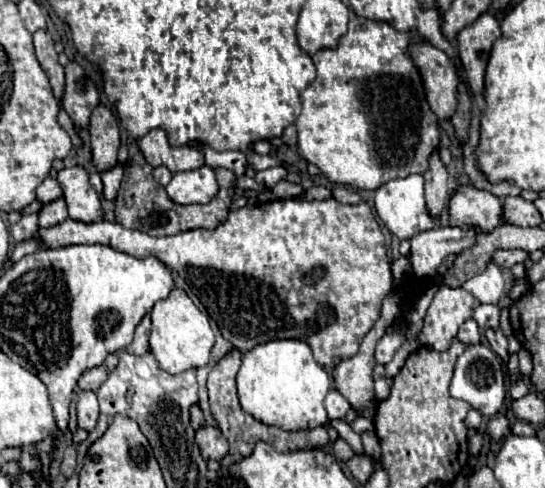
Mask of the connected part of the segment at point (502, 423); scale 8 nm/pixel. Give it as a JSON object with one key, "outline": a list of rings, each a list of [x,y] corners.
{"outline":[[[503,408],[503,410],[501,410],[501,416],[493,418],[493,420],[487,424],[487,434],[489,434],[491,440],[495,440],[495,442],[499,442],[499,440],[509,432],[509,418],[507,418],[505,414],[507,414],[507,410]]]}

